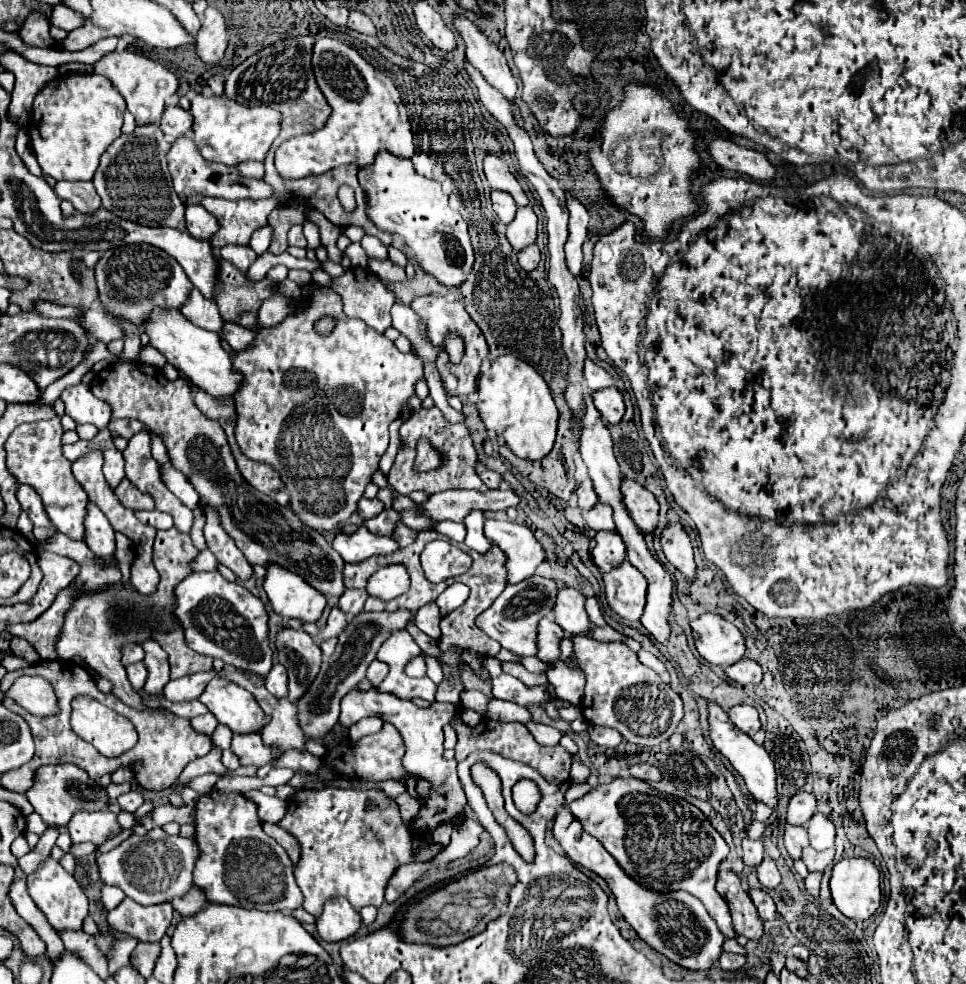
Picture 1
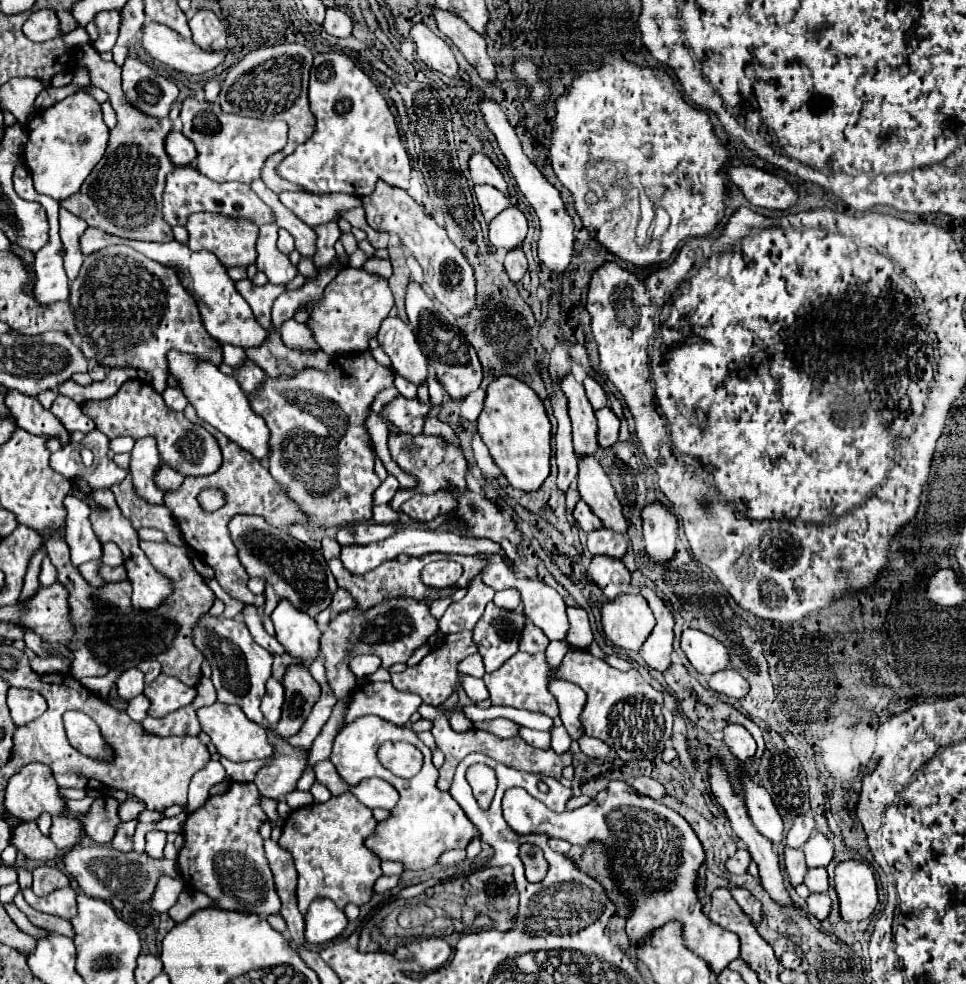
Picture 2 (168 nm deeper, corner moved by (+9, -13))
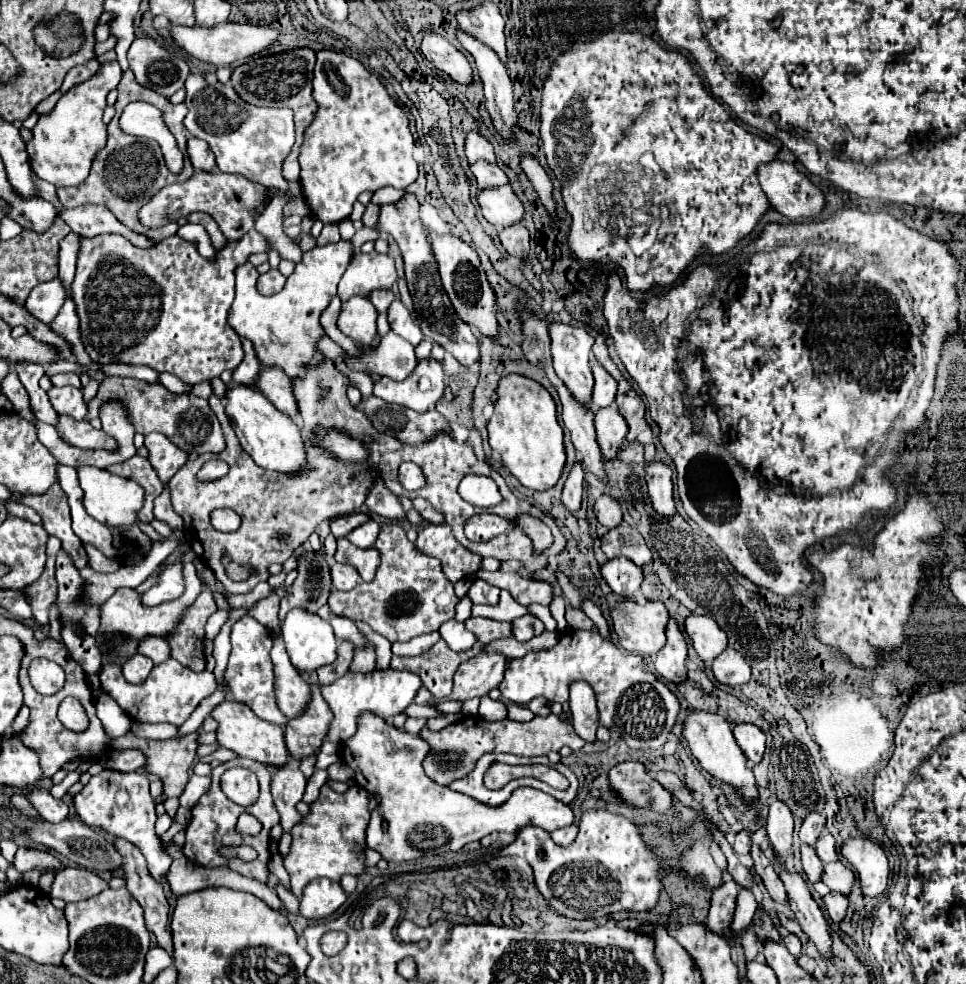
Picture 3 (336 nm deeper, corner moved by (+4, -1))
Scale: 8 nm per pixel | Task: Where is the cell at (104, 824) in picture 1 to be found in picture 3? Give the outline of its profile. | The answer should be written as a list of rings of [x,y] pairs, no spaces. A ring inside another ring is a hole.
[[[32,791],[28,795],[28,801],[38,809],[42,817],[46,817],[48,823],[58,823],[68,817],[68,805],[62,799],[54,799],[48,791]]]

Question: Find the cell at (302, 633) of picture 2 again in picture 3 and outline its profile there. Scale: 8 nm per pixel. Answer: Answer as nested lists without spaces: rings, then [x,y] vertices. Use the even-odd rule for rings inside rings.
[[[302,607],[290,609],[282,623],[290,661],[300,671],[314,671],[336,659],[336,637],[328,621]]]

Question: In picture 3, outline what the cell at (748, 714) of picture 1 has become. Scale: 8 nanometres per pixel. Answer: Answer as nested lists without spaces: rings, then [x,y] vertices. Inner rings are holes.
[[[750,723],[734,725],[734,737],[736,737],[736,743],[742,747],[744,755],[752,763],[758,763],[762,759],[766,737],[764,737],[764,733],[756,725],[750,725]]]

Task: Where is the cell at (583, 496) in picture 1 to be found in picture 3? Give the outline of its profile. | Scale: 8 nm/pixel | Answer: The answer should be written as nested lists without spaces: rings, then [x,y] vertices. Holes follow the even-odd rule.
[[[602,495],[600,499],[596,499],[596,503],[594,503],[594,515],[608,529],[620,525],[620,521],[622,521],[620,505],[612,497],[608,497],[608,495]]]

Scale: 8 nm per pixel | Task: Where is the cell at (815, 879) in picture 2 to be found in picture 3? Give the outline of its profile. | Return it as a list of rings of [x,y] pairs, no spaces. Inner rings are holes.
[[[834,861],[834,863],[824,865],[824,873],[822,873],[820,881],[826,883],[832,891],[848,895],[852,889],[852,883],[854,883],[854,873],[846,863]]]

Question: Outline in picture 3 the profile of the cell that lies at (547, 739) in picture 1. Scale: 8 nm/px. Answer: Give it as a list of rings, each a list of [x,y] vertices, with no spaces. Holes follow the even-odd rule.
[[[490,697],[480,699],[480,717],[486,721],[502,721],[508,717],[504,701],[492,701]]]

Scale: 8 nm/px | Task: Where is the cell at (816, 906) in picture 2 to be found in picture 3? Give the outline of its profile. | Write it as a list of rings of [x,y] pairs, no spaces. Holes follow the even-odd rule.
[[[830,891],[828,895],[822,897],[822,901],[824,901],[824,905],[826,905],[826,911],[828,911],[830,919],[832,919],[834,923],[840,923],[840,921],[844,919],[844,915],[846,915],[846,907],[848,907],[848,899],[846,899],[846,895]]]

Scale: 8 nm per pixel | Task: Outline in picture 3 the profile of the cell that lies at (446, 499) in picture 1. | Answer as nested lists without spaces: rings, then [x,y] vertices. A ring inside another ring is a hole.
[[[348,513],[348,515],[340,515],[332,521],[330,529],[332,529],[332,535],[338,539],[338,537],[346,537],[350,531],[354,531],[358,525],[364,525],[368,523],[372,517],[368,513]]]

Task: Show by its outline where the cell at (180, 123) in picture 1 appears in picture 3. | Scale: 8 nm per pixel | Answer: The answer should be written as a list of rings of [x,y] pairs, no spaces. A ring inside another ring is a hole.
[[[188,137],[186,149],[188,149],[188,157],[190,157],[194,169],[212,171],[212,169],[216,167],[216,163],[214,163],[214,153],[210,153],[210,147],[206,145],[206,141],[202,141],[202,139],[198,139],[198,137]]]

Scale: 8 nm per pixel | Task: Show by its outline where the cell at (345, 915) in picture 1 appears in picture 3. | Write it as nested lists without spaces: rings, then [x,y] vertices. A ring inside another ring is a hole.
[[[312,881],[300,899],[300,915],[306,919],[324,919],[346,903],[346,893],[334,881]]]

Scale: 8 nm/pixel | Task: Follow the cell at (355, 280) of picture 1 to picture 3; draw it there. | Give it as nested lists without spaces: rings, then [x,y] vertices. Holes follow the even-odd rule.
[[[376,251],[358,253],[352,257],[340,279],[338,297],[342,299],[342,303],[356,295],[368,299],[376,289],[392,289],[396,279],[394,259],[390,255],[382,255]]]

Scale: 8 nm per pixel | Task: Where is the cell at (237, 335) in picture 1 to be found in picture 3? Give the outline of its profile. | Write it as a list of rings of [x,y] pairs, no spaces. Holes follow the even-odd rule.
[[[262,367],[256,377],[256,389],[262,391],[278,411],[292,419],[298,415],[290,377],[280,367]]]

